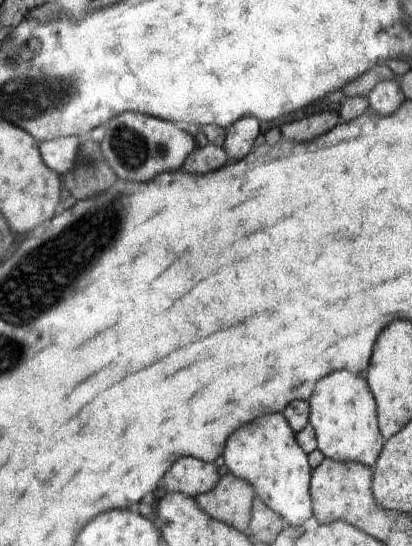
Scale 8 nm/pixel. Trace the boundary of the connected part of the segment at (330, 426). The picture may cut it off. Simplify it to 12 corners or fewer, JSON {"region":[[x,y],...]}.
{"region":[[366,377],[314,387],[308,425],[326,458],[373,468],[385,442]]}

